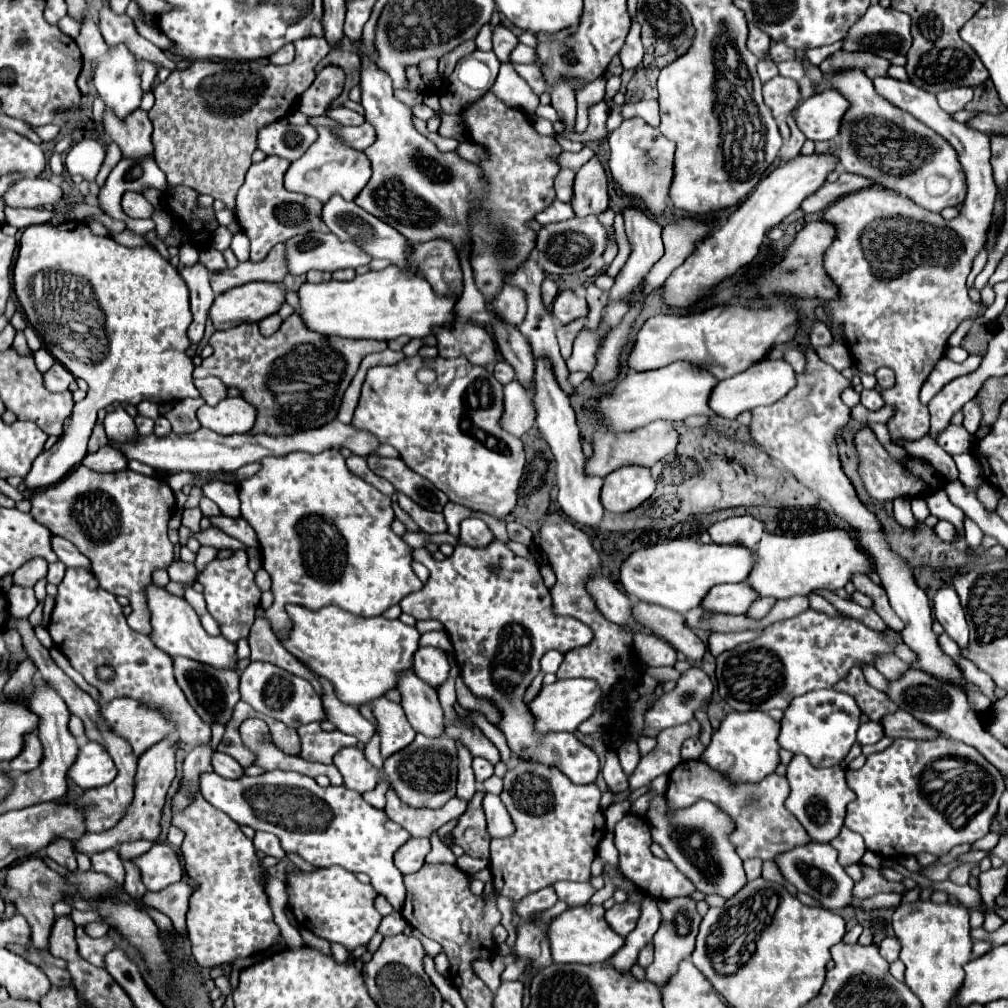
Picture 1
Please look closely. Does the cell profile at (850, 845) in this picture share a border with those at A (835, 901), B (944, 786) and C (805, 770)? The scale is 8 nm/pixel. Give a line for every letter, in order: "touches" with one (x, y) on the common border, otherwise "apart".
A: touches (837, 855)
B: touches (856, 833)
C: touches (837, 833)

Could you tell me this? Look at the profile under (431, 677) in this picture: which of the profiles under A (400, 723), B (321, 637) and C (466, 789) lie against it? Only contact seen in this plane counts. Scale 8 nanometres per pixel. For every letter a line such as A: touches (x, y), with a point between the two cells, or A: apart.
A: apart
B: touches (413, 656)
C: apart

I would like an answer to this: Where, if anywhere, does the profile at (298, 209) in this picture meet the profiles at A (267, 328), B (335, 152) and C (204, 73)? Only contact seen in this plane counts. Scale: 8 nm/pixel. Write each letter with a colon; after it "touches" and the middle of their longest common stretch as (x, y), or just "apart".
A: apart
B: touches (297, 191)
C: touches (240, 187)

